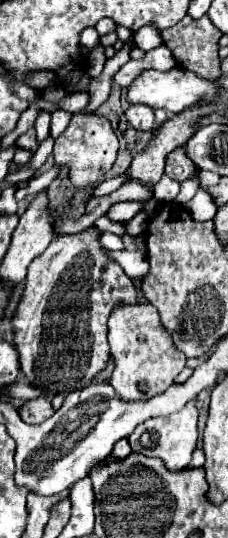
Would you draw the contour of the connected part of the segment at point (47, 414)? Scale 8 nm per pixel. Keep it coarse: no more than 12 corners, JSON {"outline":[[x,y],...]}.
{"outline":[[46,397],[26,401],[18,411],[28,425],[40,425],[54,413]]}

